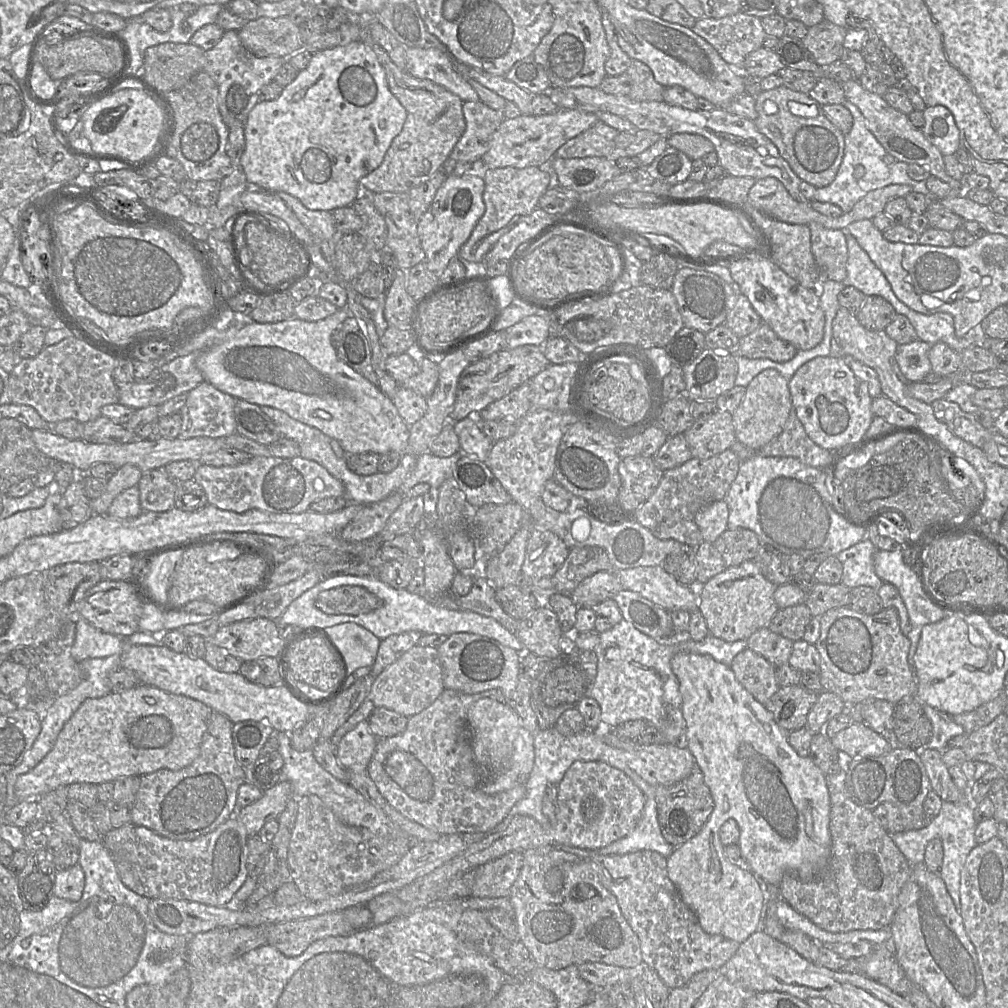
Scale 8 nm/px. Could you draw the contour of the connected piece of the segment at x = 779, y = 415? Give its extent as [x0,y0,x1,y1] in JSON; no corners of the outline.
[732,369,793,451]

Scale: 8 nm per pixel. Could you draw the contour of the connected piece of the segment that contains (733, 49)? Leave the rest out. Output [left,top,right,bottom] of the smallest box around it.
[691,11,767,70]

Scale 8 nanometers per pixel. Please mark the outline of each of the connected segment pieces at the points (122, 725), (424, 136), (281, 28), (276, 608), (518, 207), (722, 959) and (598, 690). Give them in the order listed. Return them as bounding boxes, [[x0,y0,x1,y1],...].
[[14,683,213,801],[360,26,465,192],[237,17,303,59],[215,566,322,625],[457,167,550,270],[588,851,740,989],[586,619,747,744]]

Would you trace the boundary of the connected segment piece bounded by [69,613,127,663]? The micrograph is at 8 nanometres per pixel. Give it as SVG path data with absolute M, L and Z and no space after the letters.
M77 613L69 620L76 624L75 642L69 649L75 661L80 663L87 659L120 655L122 652L127 638L102 632Z

